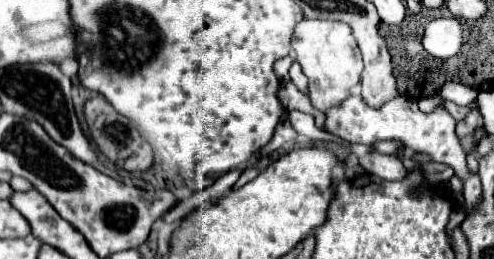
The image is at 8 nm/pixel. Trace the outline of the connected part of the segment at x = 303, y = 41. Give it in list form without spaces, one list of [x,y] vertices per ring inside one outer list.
[[[302,19],[292,33],[292,51],[302,67],[302,73],[310,81],[310,101],[318,111],[326,111],[336,103],[342,103],[350,95],[350,89],[360,83],[362,55],[352,35],[352,29],[342,21],[328,19]]]

